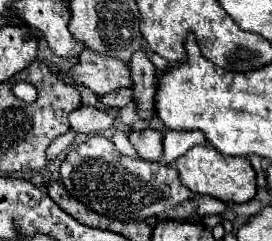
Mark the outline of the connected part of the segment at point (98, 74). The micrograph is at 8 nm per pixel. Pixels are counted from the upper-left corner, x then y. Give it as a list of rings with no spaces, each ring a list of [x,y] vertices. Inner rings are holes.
[[[84,50],[80,62],[68,72],[68,76],[94,94],[108,94],[118,88],[132,88],[130,66],[114,56]]]

